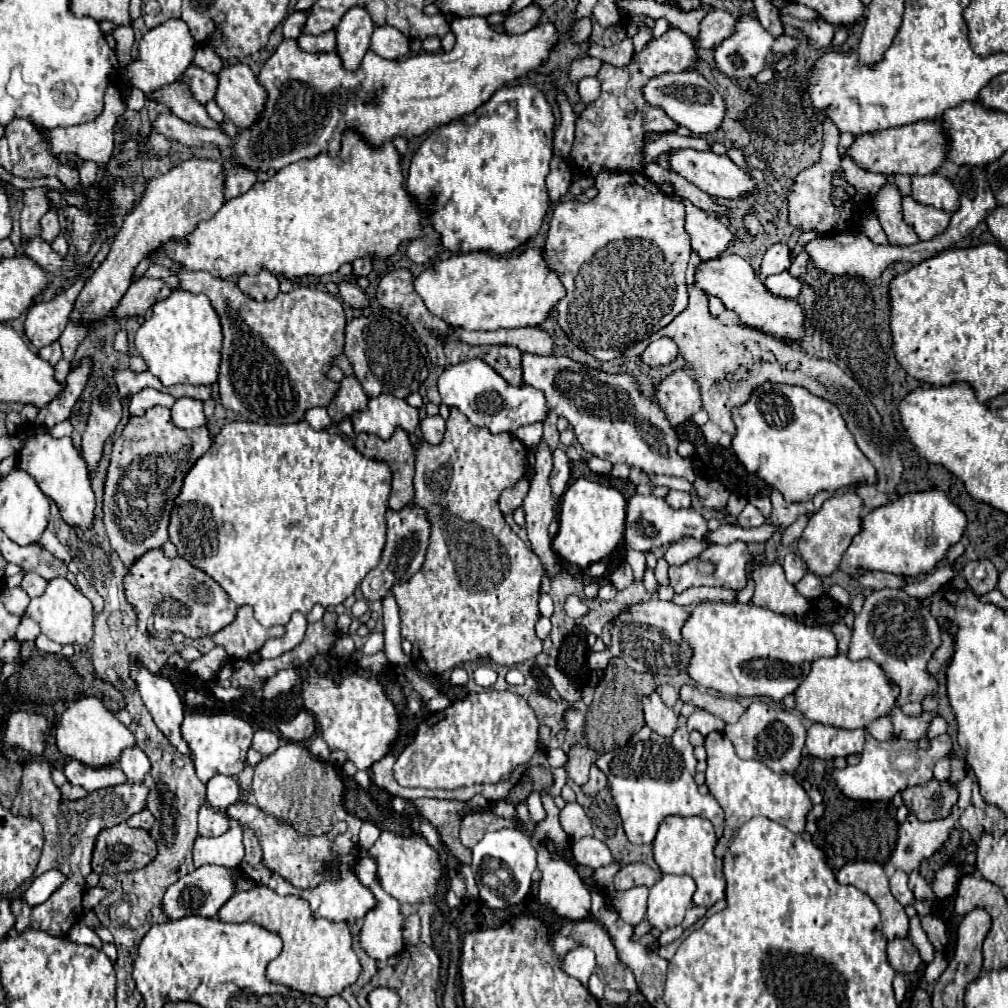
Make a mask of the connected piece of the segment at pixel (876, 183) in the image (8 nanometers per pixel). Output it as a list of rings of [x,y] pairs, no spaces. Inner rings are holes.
[[[842,159],[842,177],[856,189],[856,193],[864,197],[876,195],[886,183],[884,175],[864,173],[864,169],[856,169],[856,165],[852,165],[852,161],[848,159]]]

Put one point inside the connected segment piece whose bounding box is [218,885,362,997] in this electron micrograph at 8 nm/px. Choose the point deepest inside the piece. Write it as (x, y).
(317, 958)

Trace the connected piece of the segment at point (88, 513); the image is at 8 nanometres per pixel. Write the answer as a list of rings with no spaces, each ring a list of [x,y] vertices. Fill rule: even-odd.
[[[30,429],[24,431],[26,433],[26,443],[24,449],[18,453],[20,457],[20,469],[24,469],[40,487],[40,491],[54,499],[62,519],[74,527],[74,529],[90,529],[92,521],[94,521],[94,491],[90,487],[90,477],[88,477],[88,469],[84,465],[84,459],[80,457],[80,453],[74,449],[72,439],[70,437],[62,437],[62,439],[54,439],[50,433],[38,433],[38,435],[30,435]]]

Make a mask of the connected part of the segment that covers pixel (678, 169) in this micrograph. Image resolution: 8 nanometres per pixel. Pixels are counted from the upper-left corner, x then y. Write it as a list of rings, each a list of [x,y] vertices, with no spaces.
[[[672,149],[668,153],[668,163],[674,173],[682,175],[686,181],[694,183],[700,187],[704,193],[712,197],[726,197],[726,199],[736,199],[744,197],[746,193],[754,191],[756,187],[752,185],[752,179],[744,169],[740,169],[736,163],[732,163],[726,155],[716,155],[712,151],[696,151],[696,149]]]

